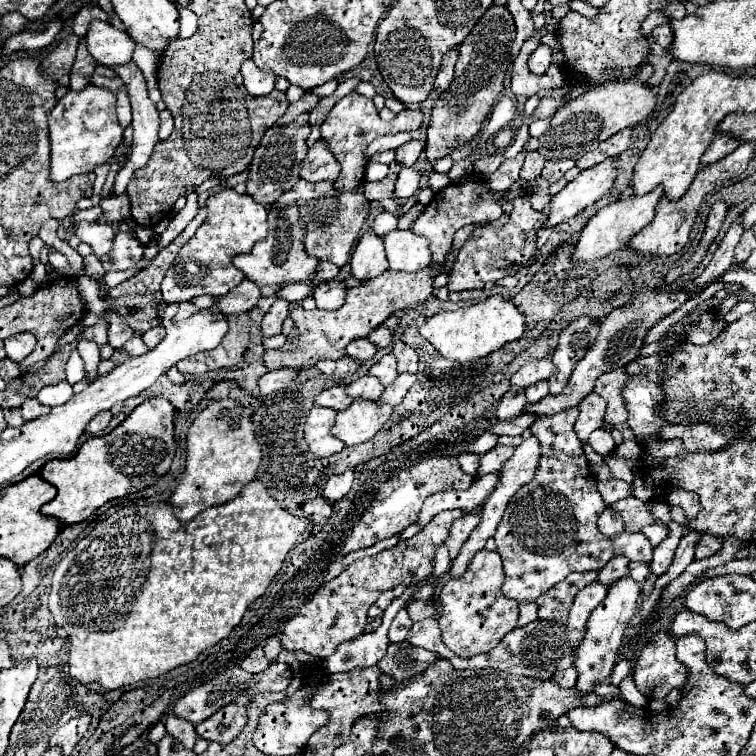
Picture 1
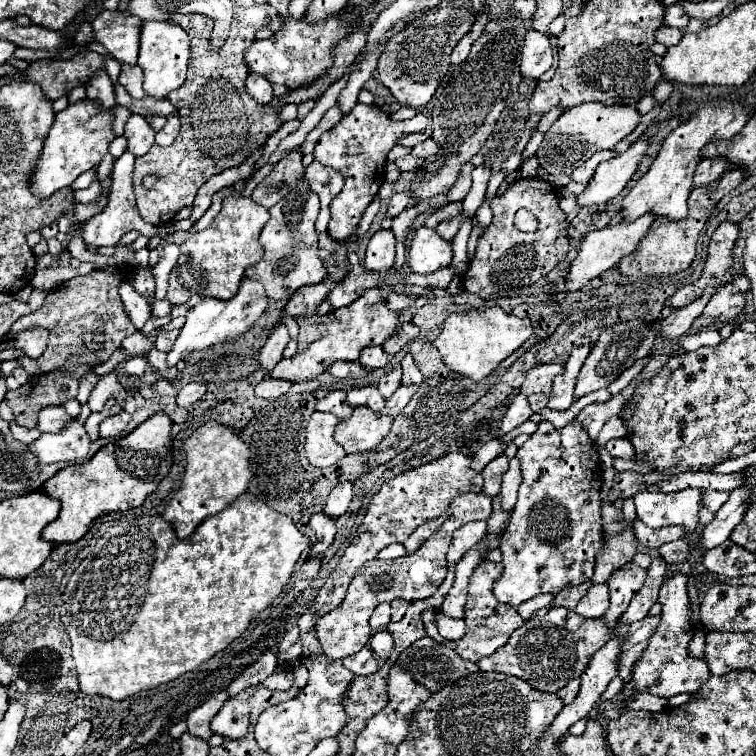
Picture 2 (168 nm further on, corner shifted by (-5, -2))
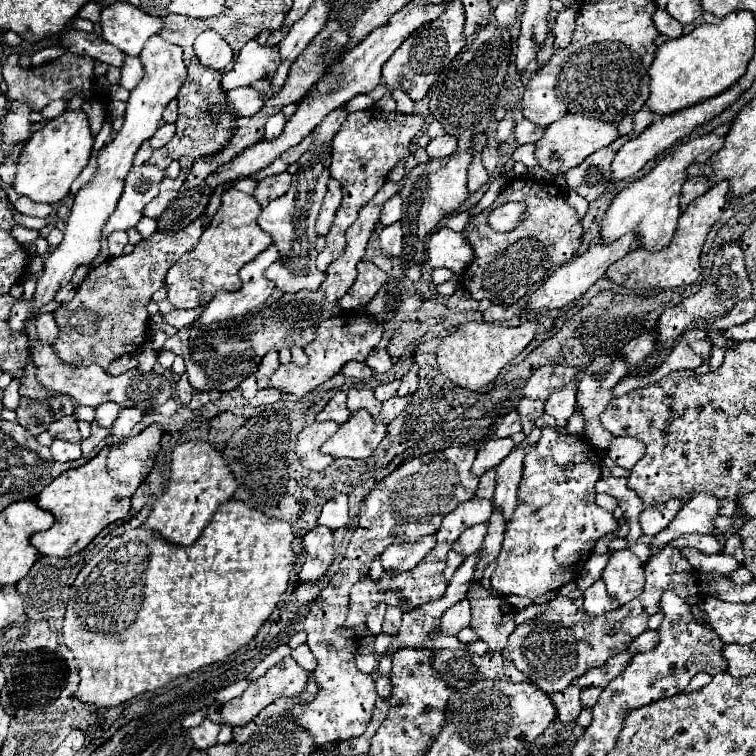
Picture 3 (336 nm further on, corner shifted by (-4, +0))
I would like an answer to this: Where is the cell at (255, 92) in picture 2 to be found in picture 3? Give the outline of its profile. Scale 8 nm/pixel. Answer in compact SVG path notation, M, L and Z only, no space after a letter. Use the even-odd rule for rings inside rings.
M251 86L227 92L227 100L231 102L237 116L253 116L265 104L265 96Z

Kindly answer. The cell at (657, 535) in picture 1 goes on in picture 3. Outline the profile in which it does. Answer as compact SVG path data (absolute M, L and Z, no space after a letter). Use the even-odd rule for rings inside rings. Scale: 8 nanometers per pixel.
M683 548L681 550L683 558L697 570L697 572L721 572L721 574L731 574L733 570L739 568L739 562L733 560L727 554L703 554L697 552L695 548Z

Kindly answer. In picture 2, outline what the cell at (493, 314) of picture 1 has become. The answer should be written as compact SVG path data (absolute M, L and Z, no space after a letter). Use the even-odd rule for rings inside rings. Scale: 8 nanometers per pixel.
M500 308L490 310L470 310L462 314L452 314L446 318L442 334L434 340L440 350L444 364L452 364L454 372L468 378L468 374L490 374L502 360L506 360L514 350L518 350L530 336L534 328L528 318L518 318L502 312Z

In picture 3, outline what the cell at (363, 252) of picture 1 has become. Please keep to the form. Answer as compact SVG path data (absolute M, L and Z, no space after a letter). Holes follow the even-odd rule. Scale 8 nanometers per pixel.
M391 224L391 226L385 226L383 232L379 234L379 248L381 252L385 252L387 256L391 258L399 258L401 256L401 240L403 240L403 232L401 232L401 224Z

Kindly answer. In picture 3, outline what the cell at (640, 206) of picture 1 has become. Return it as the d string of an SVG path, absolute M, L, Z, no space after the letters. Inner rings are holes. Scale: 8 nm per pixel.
M627 232L625 236L617 238L617 240L611 242L611 244L597 242L597 244L593 244L593 246L589 246L583 254L579 254L577 258L565 262L563 266L559 266L559 268L547 278L547 282L529 298L529 308L539 308L539 306L545 306L545 308L561 308L561 306L565 306L567 302L579 298L581 294L585 294L585 292L593 286L595 280L599 280L601 276L605 276L609 264L613 264L615 260L623 258L623 256L631 250L631 246L635 248L637 244L639 244L637 232Z

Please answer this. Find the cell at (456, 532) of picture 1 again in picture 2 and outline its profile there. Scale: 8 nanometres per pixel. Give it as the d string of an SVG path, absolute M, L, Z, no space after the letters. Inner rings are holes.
M468 522L466 526L454 532L450 550L448 550L448 564L456 564L472 546L476 546L482 536L486 534L486 522Z

